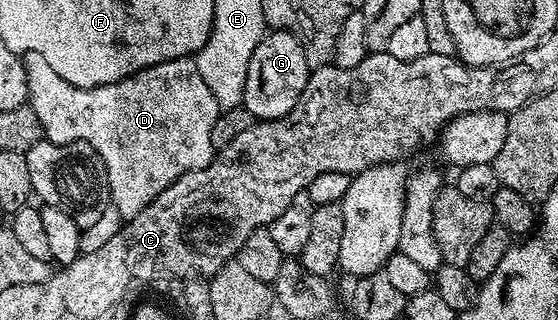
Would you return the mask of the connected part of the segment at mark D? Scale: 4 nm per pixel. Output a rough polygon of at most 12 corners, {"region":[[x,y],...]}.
{"region":[[194,58],[100,87],[22,61],[43,138],[105,161],[141,213],[217,154]]}

